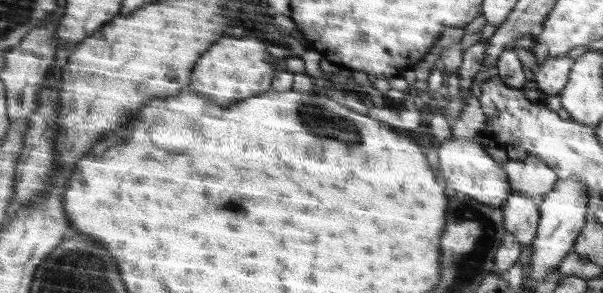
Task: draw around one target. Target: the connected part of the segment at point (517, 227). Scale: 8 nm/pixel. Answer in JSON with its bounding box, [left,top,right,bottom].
[501,193,542,246]

